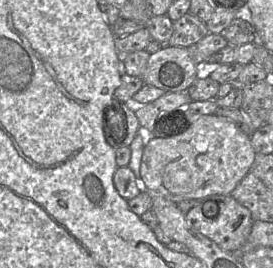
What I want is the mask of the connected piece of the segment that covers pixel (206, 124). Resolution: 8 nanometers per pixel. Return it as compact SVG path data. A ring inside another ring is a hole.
M216 114L185 117L182 129L167 137L148 137L140 165L141 191L179 203L184 200L199 200L212 195L229 195L250 170L256 152L250 138L232 121Z

